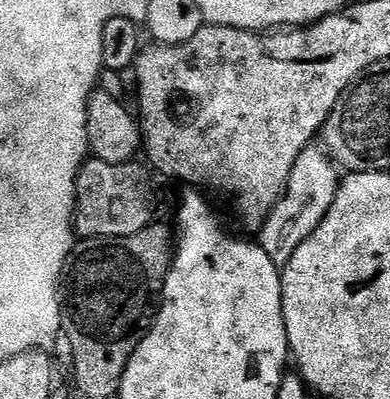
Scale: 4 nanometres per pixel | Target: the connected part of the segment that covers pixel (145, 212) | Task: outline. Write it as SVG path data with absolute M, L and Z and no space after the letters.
M89 157L76 177L76 212L73 214L75 235L86 238L130 236L148 227L155 219L156 188L151 171L139 161L109 164Z

